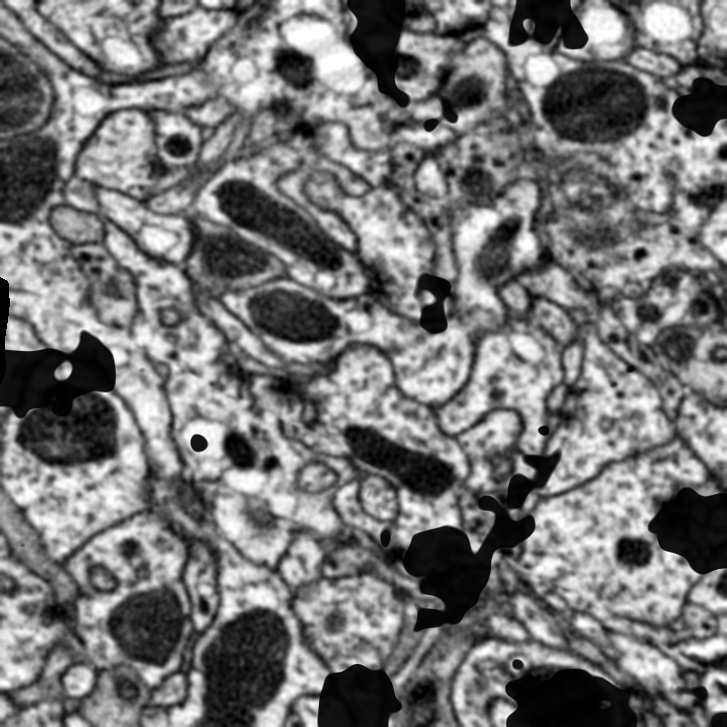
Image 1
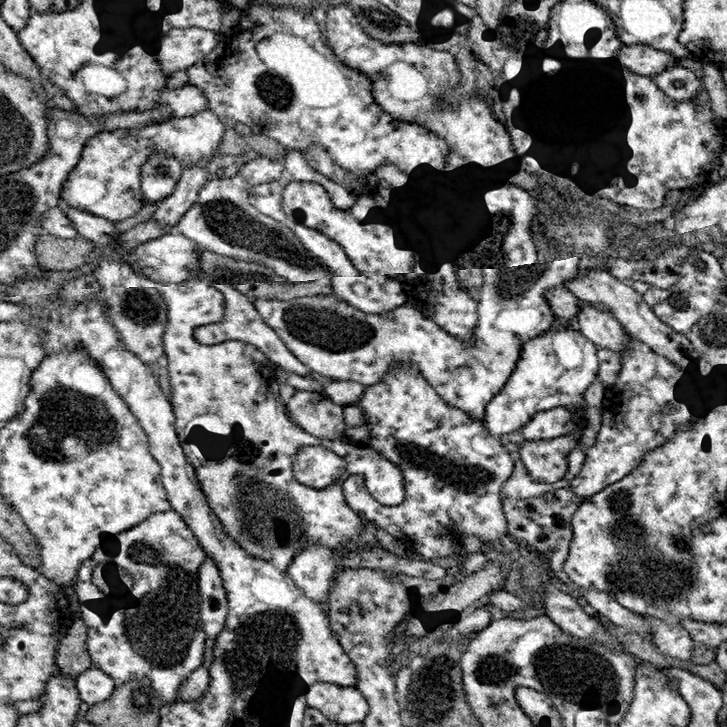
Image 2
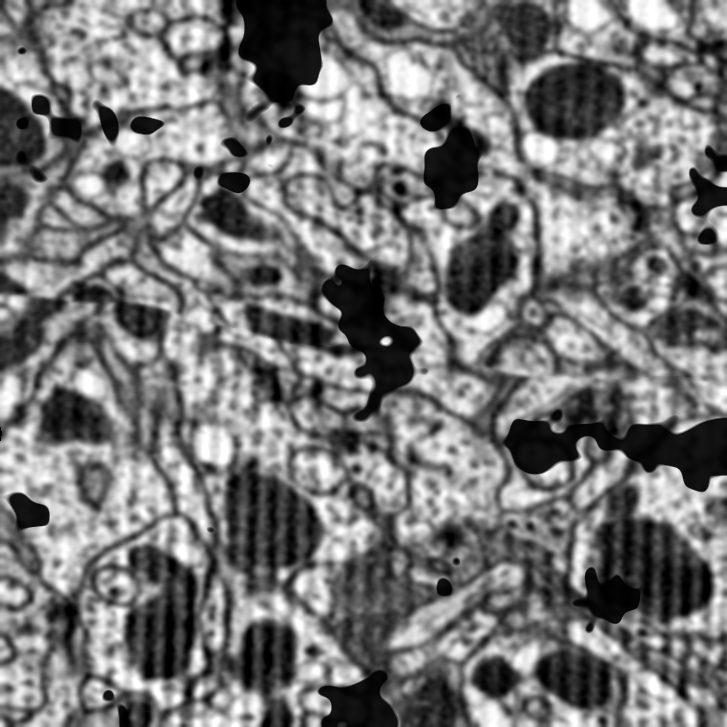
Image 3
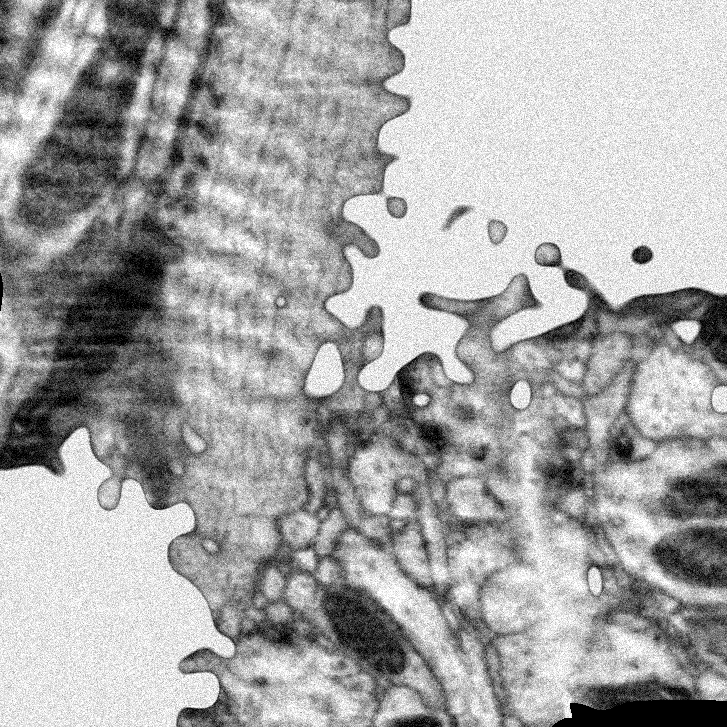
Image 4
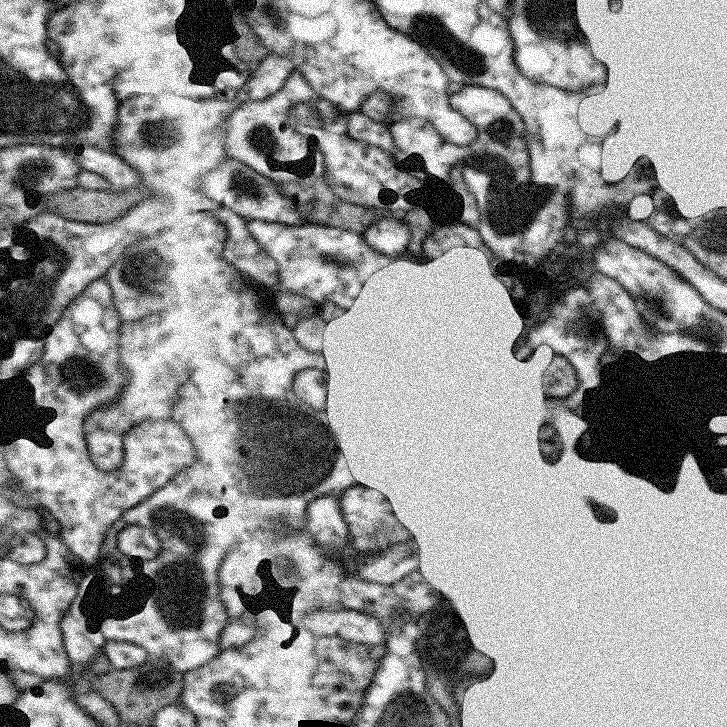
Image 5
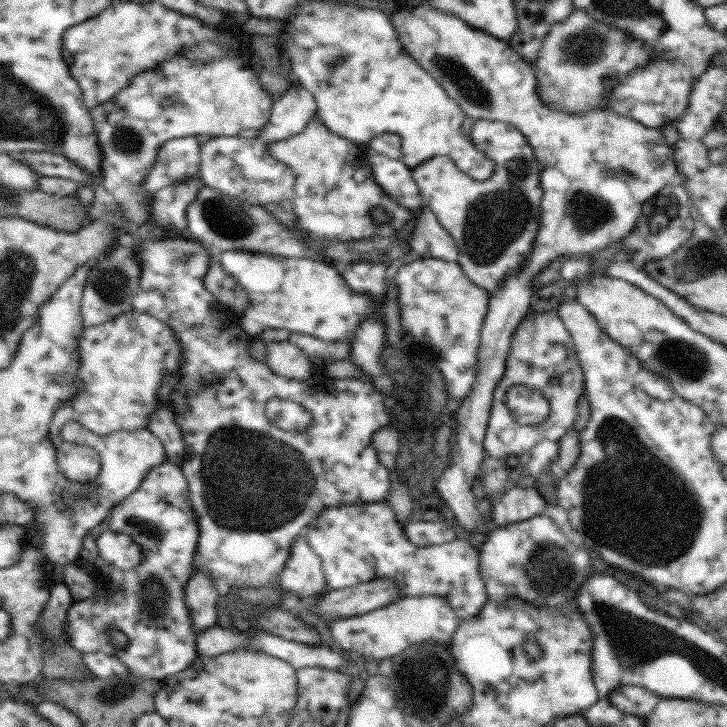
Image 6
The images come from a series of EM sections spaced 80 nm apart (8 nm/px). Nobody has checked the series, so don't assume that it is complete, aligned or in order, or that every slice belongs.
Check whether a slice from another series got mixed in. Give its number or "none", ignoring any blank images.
4

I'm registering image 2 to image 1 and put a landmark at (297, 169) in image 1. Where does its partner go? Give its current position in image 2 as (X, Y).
(279, 186)

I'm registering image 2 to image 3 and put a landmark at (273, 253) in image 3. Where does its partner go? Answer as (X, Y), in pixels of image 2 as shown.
(273, 259)

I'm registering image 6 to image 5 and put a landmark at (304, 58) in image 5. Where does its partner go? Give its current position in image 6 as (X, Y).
(320, 94)

